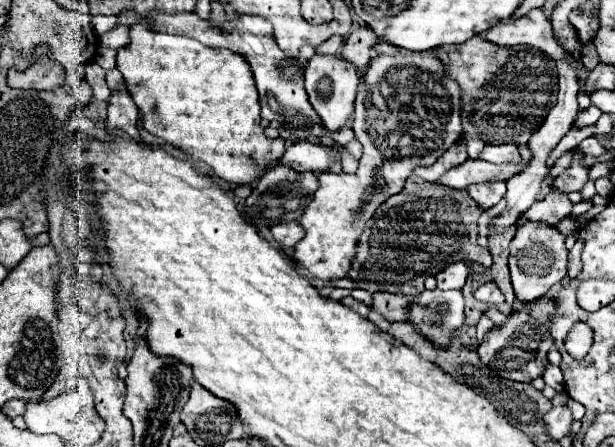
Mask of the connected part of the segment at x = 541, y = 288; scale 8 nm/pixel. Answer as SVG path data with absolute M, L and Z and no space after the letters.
M536 222L522 224L516 230L516 236L512 238L508 250L510 250L510 258L508 258L510 280L516 300L520 302L534 302L542 298L554 284L558 284L566 276L568 250L564 246L564 234L560 234L550 224L536 224Z

